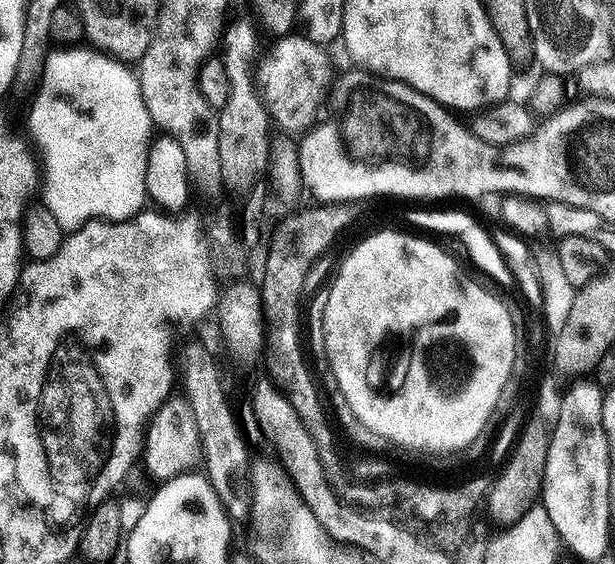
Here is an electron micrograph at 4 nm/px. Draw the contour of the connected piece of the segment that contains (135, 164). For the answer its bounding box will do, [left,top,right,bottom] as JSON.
[27,46,153,234]

